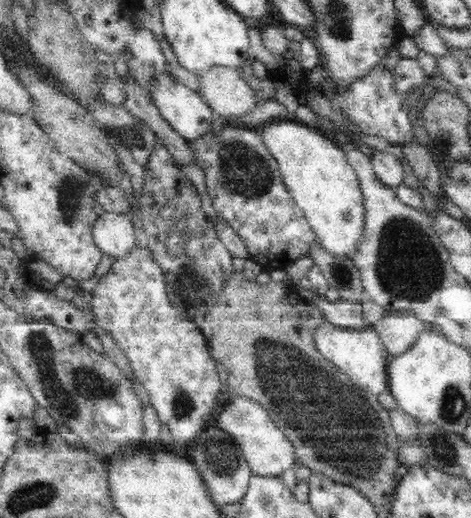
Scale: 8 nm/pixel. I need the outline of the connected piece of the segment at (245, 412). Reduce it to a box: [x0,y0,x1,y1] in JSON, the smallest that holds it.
[218,396,299,476]

